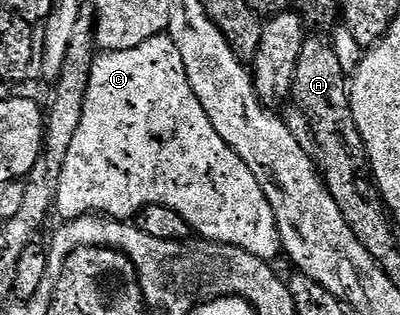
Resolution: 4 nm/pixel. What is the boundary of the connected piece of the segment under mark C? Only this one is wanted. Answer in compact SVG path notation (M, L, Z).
M168 33L151 37L151 41L143 41L143 45L135 45L135 49L101 51L96 54L83 101L82 121L79 122L79 129L72 138L71 147L67 151L66 161L63 163L59 177L55 211L56 214L61 214L62 220L78 219L84 215L99 215L129 221L137 216L145 206L170 207L183 217L183 221L188 223L200 238L208 239L210 243L235 245L266 261L273 261L277 254L279 256L282 254L281 234L277 228L275 213L271 209L259 181L255 181L255 173L251 173L251 169L247 169L245 162L230 149L227 141L223 141L223 137L219 137L219 133L215 133L215 125L211 125L207 113L203 113L203 105L199 105L199 97L195 97L195 93L191 89L191 81L187 81L187 68L183 66L183 57L179 54L179 48L175 45L175 41L171 41Z

